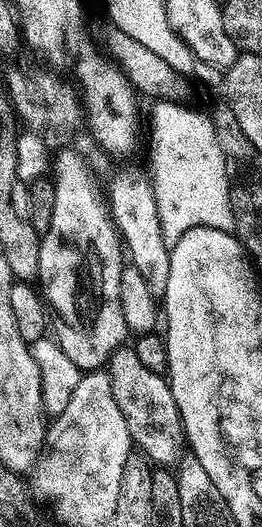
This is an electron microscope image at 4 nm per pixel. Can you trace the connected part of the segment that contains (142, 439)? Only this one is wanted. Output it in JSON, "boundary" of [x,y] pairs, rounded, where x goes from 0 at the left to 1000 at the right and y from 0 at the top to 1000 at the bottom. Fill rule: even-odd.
{"boundary":[[[504,660],[447,664],[412,685],[405,708],[427,723],[435,759],[450,759],[450,774],[466,774],[466,786],[481,789],[515,852],[584,886],[668,886],[710,861],[710,833],[679,767],[664,767],[664,744],[637,715],[573,706]]]}

